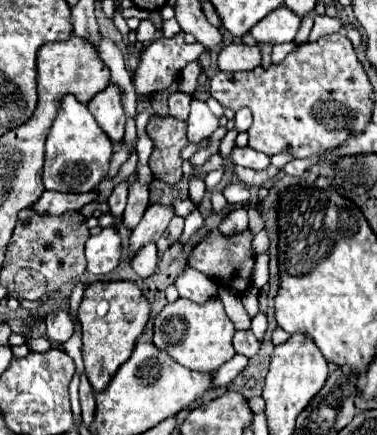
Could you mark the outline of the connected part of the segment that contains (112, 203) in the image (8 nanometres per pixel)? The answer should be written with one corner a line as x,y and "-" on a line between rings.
120,182
120,184
114,186
114,190
112,190
110,198
108,198
110,212
112,212
114,216
118,216
118,220
116,220
114,226
120,224
120,216
122,216
124,208
126,208
126,194
128,194
128,182

